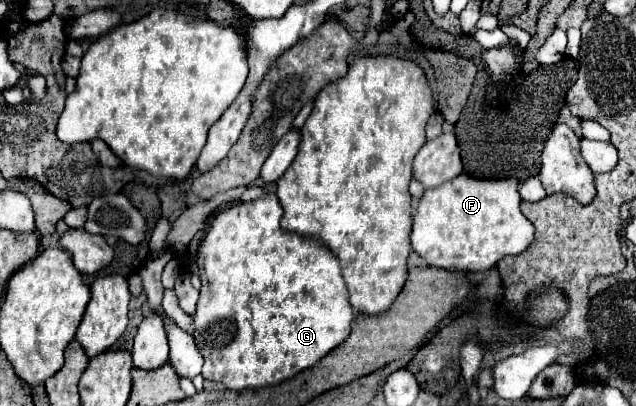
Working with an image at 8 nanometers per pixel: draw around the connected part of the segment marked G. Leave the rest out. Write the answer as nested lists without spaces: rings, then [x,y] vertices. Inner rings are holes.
[[[274,192],[252,202],[234,204],[214,216],[198,250],[202,288],[194,314],[194,338],[204,356],[202,376],[222,382],[230,390],[270,386],[292,378],[342,344],[352,328],[354,310],[348,302],[338,260],[316,240],[284,232],[280,218],[282,206]]]

